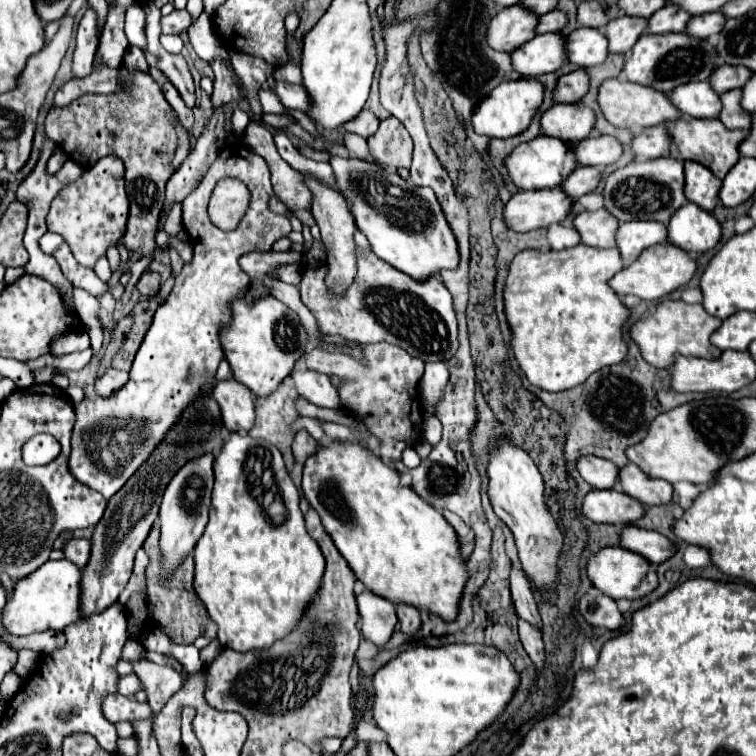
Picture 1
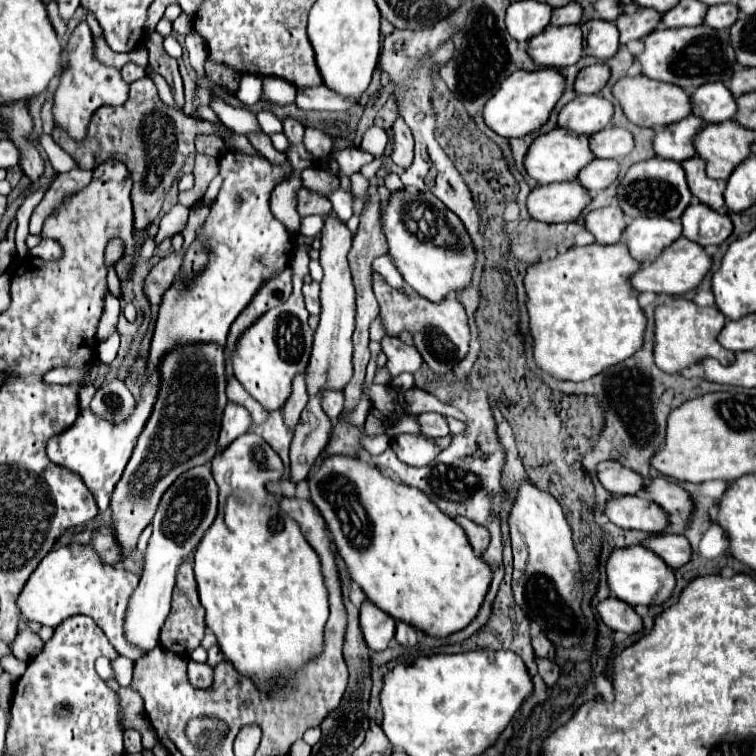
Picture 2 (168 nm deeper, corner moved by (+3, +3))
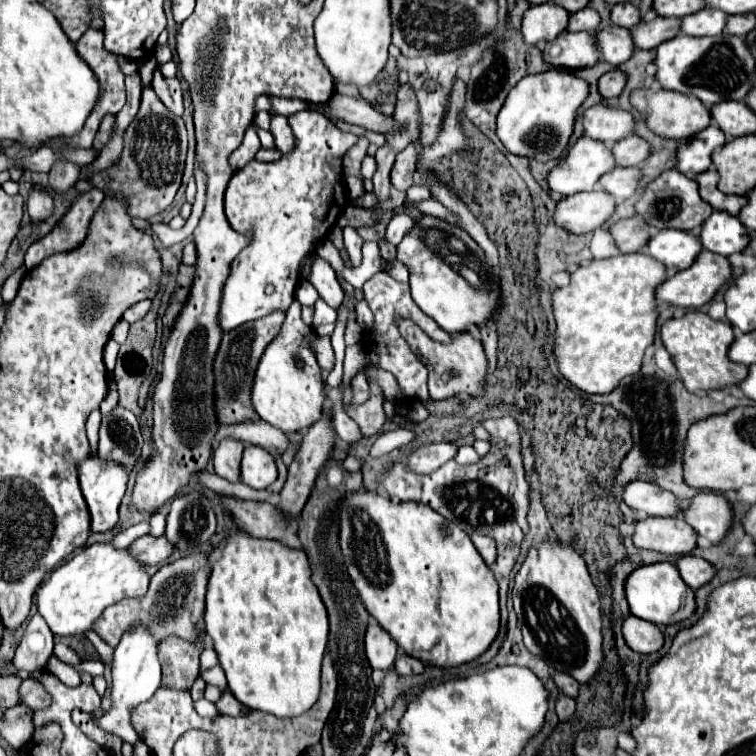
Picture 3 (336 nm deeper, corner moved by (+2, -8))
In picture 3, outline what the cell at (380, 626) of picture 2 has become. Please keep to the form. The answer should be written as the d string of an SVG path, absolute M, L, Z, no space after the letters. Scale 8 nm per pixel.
M375 621L369 623L365 633L365 653L373 669L389 669L397 657L397 643Z

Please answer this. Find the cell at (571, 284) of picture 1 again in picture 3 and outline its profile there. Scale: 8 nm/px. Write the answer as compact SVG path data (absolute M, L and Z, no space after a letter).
M643 251L637 253L629 253L629 255L617 255L617 257L609 257L609 259L593 259L589 265L581 265L577 267L575 273L571 273L571 283L565 287L559 287L553 291L551 301L553 301L553 315L555 315L555 343L553 343L553 355L557 359L557 367L559 373L573 383L575 387L579 387L585 393L609 393L613 391L613 387L617 387L617 383L627 377L633 375L641 369L641 359L645 349L653 343L655 337L655 325L657 325L657 315L655 315L655 287L665 279L665 267L661 267L661 263L657 263L655 259L649 259L649 255L645 255Z

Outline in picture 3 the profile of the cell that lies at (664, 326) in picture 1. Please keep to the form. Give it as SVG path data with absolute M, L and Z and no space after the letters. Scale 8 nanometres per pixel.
M689 311L679 319L667 319L661 325L661 341L669 351L687 391L701 393L727 385L737 385L747 375L745 365L731 363L727 357L727 349L733 343L731 325L725 321L715 321L703 311Z

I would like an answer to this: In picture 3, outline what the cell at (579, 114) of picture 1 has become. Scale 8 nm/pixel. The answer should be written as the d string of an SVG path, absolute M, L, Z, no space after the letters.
M593 105L583 113L583 133L611 145L633 133L633 115L617 107Z

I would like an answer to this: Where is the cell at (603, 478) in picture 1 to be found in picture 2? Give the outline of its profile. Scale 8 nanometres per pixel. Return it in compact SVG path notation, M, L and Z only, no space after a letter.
M612 460L598 464L598 478L614 496L632 496L644 490L644 478L638 472L632 472L630 468L624 468Z

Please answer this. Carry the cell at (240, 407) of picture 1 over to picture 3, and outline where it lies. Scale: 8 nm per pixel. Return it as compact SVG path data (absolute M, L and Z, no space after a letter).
M233 437L223 439L215 453L213 453L213 465L215 473L227 481L239 481L239 463L241 463L241 453L245 449L245 443Z

